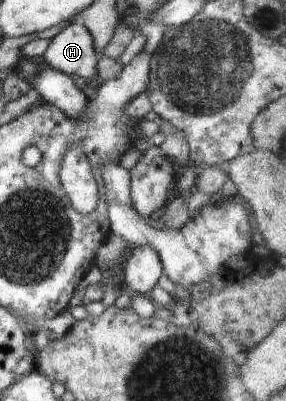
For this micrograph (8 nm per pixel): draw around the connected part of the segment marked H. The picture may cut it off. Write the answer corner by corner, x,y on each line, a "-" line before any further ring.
80,20
67,25
51,39
43,62
73,79
83,77
98,82
98,58
95,43

